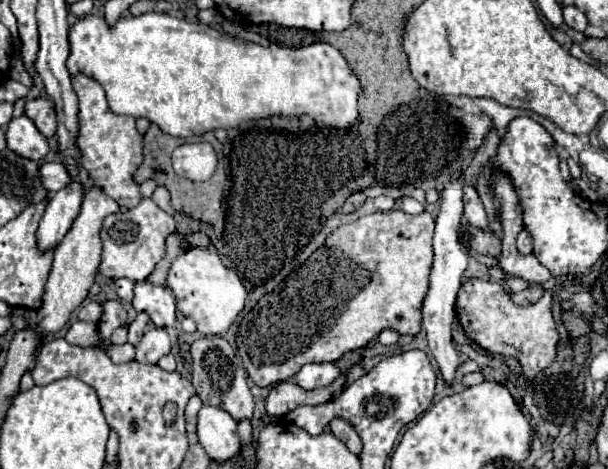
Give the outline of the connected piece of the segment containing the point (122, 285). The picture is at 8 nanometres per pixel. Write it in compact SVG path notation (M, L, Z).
M118 279L118 281L116 281L116 293L118 293L118 297L124 299L124 301L130 301L130 299L132 299L132 287L134 287L132 281Z

